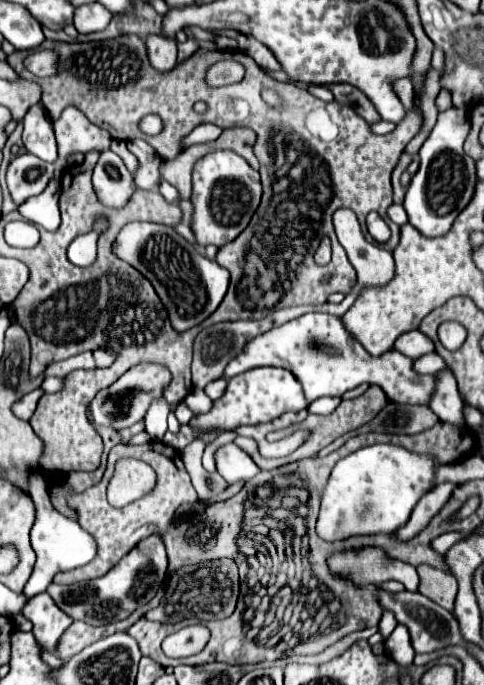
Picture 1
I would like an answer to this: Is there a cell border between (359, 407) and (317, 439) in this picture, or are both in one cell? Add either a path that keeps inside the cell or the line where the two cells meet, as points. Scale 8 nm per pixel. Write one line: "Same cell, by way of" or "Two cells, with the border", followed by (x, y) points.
Same cell, by way of (343, 428)

